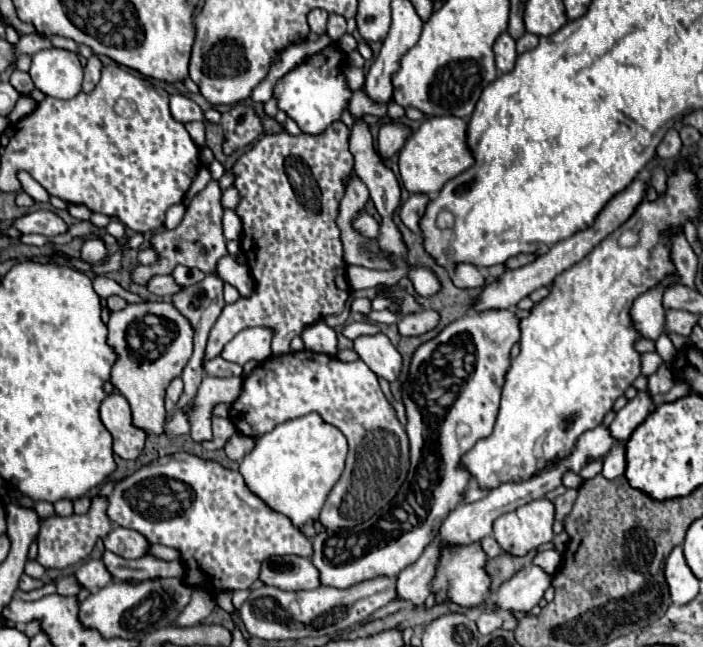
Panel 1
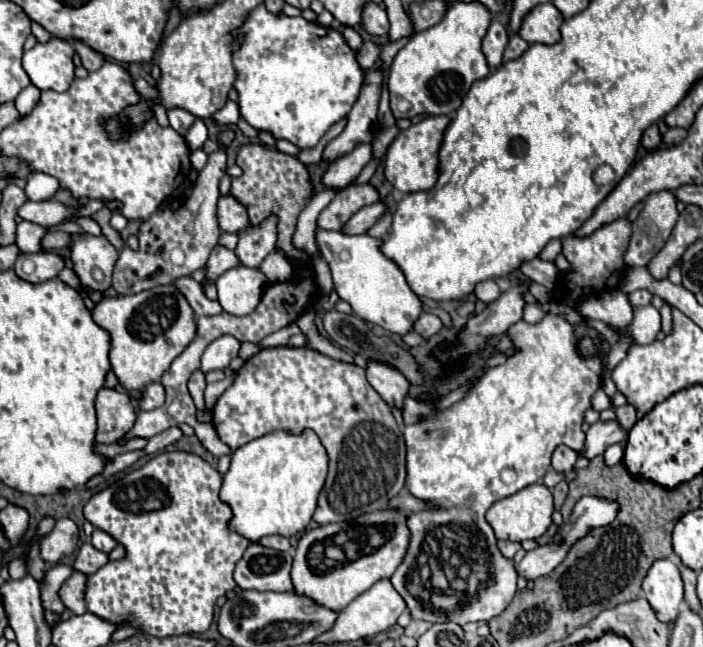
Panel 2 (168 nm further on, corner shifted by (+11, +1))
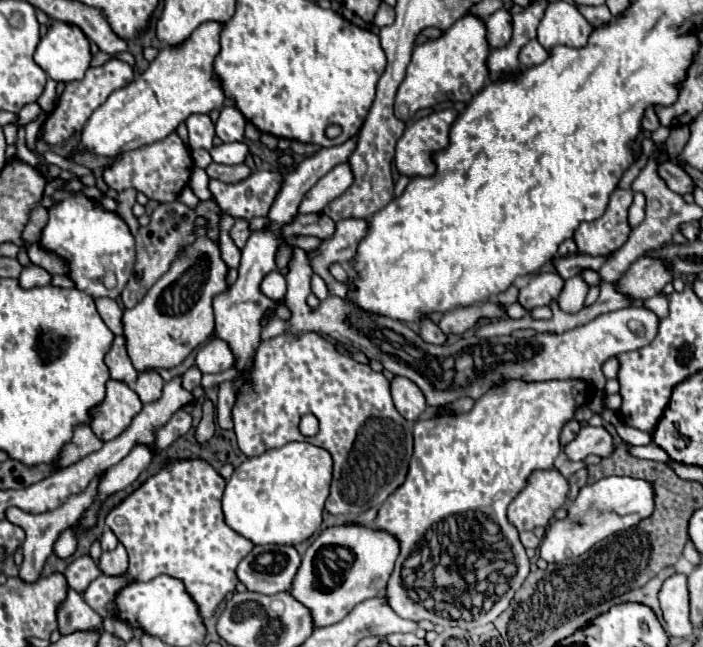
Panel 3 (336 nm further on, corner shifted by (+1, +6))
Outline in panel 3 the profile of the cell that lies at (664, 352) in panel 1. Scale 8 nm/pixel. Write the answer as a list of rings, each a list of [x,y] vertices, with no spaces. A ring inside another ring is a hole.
[[[670,282],[664,287],[660,294],[646,299],[643,306],[656,313],[659,318],[667,317],[669,314],[667,295],[673,291],[673,284]]]

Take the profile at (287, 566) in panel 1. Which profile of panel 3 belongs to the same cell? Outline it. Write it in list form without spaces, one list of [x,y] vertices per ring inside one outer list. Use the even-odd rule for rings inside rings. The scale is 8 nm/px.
[[[256,545],[238,565],[236,575],[248,591],[274,595],[290,591],[300,555],[292,545]]]

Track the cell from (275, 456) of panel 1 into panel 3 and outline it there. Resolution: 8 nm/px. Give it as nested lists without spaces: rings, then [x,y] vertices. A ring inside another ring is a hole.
[[[292,441],[258,457],[248,457],[226,483],[222,499],[226,523],[254,545],[296,545],[306,541],[322,525],[330,481],[332,455],[306,441]]]

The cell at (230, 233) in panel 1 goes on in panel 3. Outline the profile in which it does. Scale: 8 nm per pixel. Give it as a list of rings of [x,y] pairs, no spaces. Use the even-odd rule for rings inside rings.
[[[278,169],[254,171],[250,177],[238,183],[210,181],[210,191],[218,201],[222,213],[234,219],[266,217],[278,189],[282,173]]]

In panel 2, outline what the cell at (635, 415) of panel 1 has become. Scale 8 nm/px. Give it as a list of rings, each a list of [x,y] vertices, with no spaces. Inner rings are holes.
[[[616,420],[610,422],[594,422],[590,426],[590,430],[586,432],[586,442],[584,442],[584,450],[580,452],[580,456],[592,460],[600,454],[604,454],[604,450],[616,442],[626,440],[626,432],[618,426]]]

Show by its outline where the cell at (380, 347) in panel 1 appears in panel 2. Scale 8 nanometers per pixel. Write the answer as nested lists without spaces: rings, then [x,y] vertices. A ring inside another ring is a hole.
[[[368,360],[366,376],[368,376],[368,382],[372,384],[372,388],[382,396],[382,400],[388,406],[402,410],[410,382],[398,370],[390,368],[386,364],[380,364],[376,360]]]

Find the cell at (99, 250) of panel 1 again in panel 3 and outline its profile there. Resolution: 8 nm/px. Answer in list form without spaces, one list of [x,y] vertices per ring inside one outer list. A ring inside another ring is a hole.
[[[30,263],[28,267],[24,267],[24,271],[20,275],[20,285],[24,289],[42,287],[42,285],[50,285],[50,283],[52,283],[52,275],[46,269],[42,269],[42,267],[34,265],[34,263]]]

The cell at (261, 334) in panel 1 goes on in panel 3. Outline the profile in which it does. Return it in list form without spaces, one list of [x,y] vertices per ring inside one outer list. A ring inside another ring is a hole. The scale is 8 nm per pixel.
[[[222,339],[208,341],[198,349],[198,355],[196,355],[196,367],[202,373],[222,373],[230,369],[232,363],[234,363],[234,353],[230,345],[226,345],[226,341]]]

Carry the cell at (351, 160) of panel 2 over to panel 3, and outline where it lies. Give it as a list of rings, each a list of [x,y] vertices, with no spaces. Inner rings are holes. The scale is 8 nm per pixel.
[[[350,163],[336,165],[330,173],[326,173],[302,199],[300,213],[320,213],[330,201],[340,197],[354,183],[354,171]]]

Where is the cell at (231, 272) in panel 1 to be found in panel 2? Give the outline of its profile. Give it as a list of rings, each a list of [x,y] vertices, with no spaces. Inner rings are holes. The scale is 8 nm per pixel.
[[[236,266],[226,270],[218,280],[218,302],[228,314],[246,316],[256,310],[260,302],[260,294],[264,294],[264,286],[268,286],[268,278],[260,274],[256,268]]]

